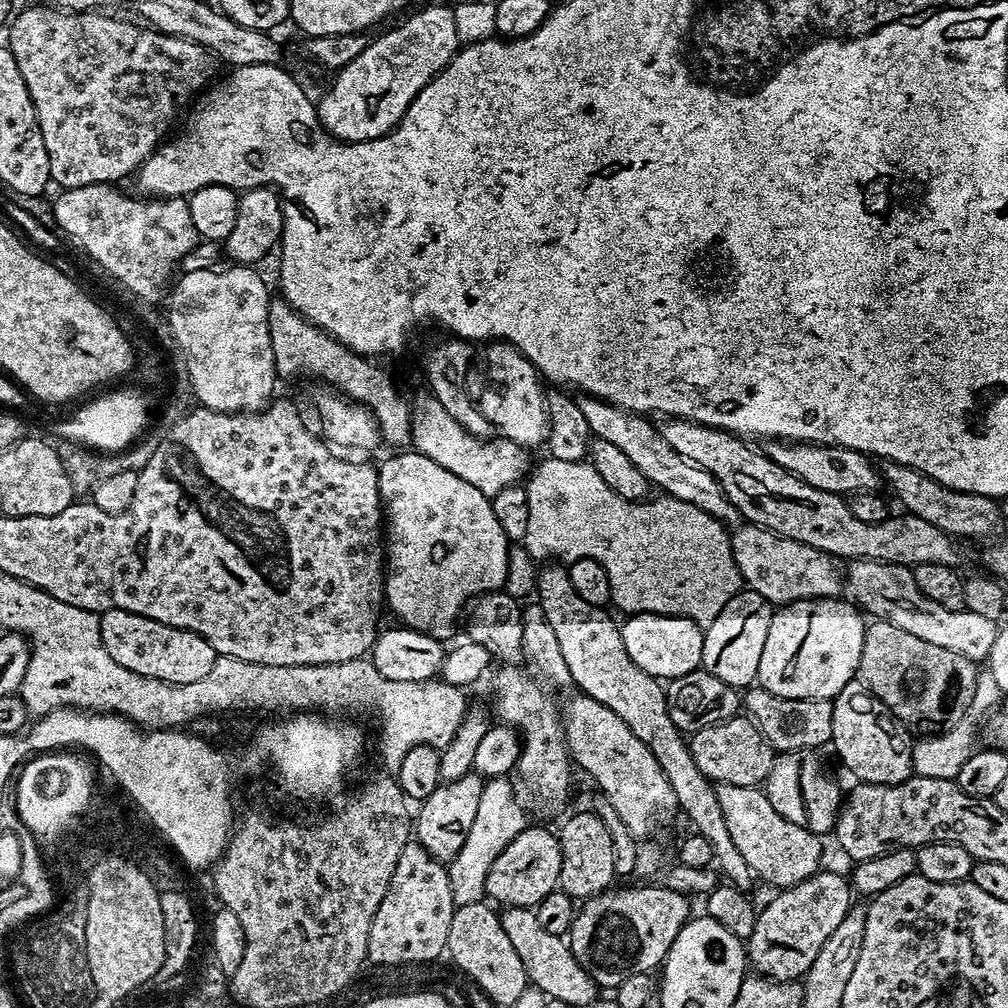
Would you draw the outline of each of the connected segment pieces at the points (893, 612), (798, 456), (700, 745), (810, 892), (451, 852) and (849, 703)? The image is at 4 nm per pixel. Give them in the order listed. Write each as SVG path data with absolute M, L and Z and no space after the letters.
M854 560L847 567L847 591L848 588L852 591L851 599L869 617L885 620L894 626L902 626L902 630L910 630L910 634L926 642L934 642L934 646L954 650L954 654L962 654L977 662L987 661L998 631L997 621L981 618L980 615L967 610L946 610L946 606L930 602L930 598L926 598L926 594L918 590L918 582L914 582L914 574L909 565L887 564L877 560Z
M768 442L765 444L768 444L763 445L762 448L765 456L769 456L778 466L782 466L782 470L786 470L797 476L802 482L814 486L814 490L826 490L830 494L845 498L851 496L854 492L879 493L881 491L882 477L879 467L863 452L856 452L852 448L839 448L833 444L805 444L803 442Z
M737 714L691 733L688 749L698 770L702 770L704 777L711 780L713 785L729 784L751 788L763 785L768 779L774 759L774 750L769 746L768 739L760 733L759 726L744 714Z
M818 870L810 878L777 891L776 896L757 913L754 932L746 941L746 956L759 975L780 981L797 981L810 970L826 938L834 934L842 918L854 906L854 889L836 872Z
M469 774L456 781L442 782L419 805L420 813L414 816L414 840L438 861L450 862L462 850L470 826L474 826L474 814L478 814L478 802L482 802L483 776Z
M854 678L832 700L833 732L830 748L840 755L840 760L856 775L862 784L894 786L906 782L912 775L913 733L909 732L867 686Z

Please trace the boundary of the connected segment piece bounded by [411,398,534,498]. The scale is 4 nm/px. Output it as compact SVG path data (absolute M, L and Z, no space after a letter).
M425 398L420 405L412 408L412 442L411 447L421 452L426 458L434 458L438 466L446 466L450 474L458 474L462 482L478 486L482 494L492 497L498 490L506 490L512 484L519 484L529 475L534 460L531 460L529 449L523 448L515 440L489 438L479 440L474 434L462 430L437 400Z

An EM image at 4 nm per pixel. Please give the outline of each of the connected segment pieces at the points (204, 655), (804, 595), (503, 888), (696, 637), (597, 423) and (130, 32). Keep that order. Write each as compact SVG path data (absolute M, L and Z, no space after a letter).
M106 610L99 613L100 637L102 646L118 666L126 666L126 670L134 670L134 674L146 674L146 678L158 678L171 684L185 684L203 678L216 661L216 651L206 638L194 634L190 630L178 630L174 626L166 626L162 622L154 622L154 618L146 618L142 614L134 614L130 610Z
M744 522L735 531L731 533L732 549L741 581L751 591L762 594L769 604L783 606L796 600L817 600L827 596L836 598L841 595L842 568L827 552L771 532L769 528L759 528L757 524Z
M529 826L506 846L506 850L502 850L502 854L498 854L498 858L494 858L488 877L484 879L484 891L489 897L501 900L501 905L532 908L542 902L546 894L557 891L561 868L559 835L555 831Z
M638 612L623 621L620 633L622 642L638 670L646 670L646 674L655 676L661 682L678 679L679 676L690 674L691 671L701 667L702 646L704 645L704 628L695 624L685 616L659 616L656 612Z
M587 394L581 395L578 403L582 415L586 418L586 426L590 426L592 436L598 440L611 442L612 445L618 446L618 450L623 450L629 456L630 462L634 462L634 466L642 470L649 485L656 487L657 484L661 493L706 510L706 514L710 514L725 526L735 525L741 519L740 512L728 501L714 474L710 474L710 470L702 470L698 462L682 458L682 454L678 454L678 450L674 450L674 446L670 446L670 442L662 438L659 427L648 421L651 419L647 415L625 412L618 406L607 404L604 400L597 400L595 396Z
M53 6L53 8L24 8L20 13L18 12L11 17L10 27L12 26L12 29L8 32L6 46L14 54L14 62L18 62L18 74L22 74L22 82L26 82L26 90L30 94L30 102L38 118L42 142L46 142L46 158L50 158L50 180L53 185L57 184L57 189L94 186L95 184L115 185L120 182L116 180L122 179L123 176L128 176L131 172L133 175L173 131L172 123L175 122L176 115L180 111L183 113L189 107L193 97L203 93L217 79L218 61L208 48L202 47L198 42L190 42L181 36L171 36L165 32L157 32L154 28L141 26L139 23L131 24L128 20L107 16L109 14L107 11L65 12Z

